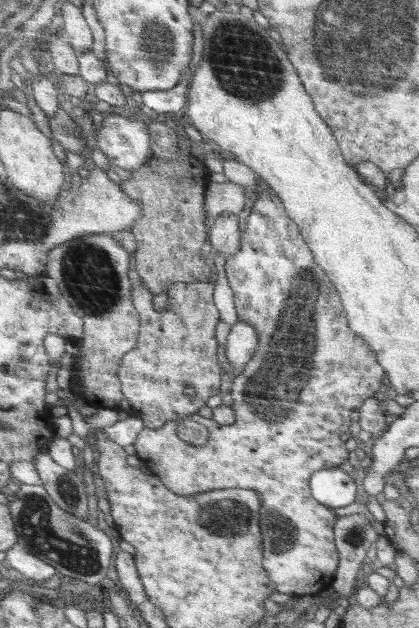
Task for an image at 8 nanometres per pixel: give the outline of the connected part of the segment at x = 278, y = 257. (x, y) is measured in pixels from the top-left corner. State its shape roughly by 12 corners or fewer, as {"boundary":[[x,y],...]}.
{"boundary":[[263,189],[225,273],[260,343],[206,444],[143,428],[177,495],[261,492],[279,593],[331,588],[312,477],[385,377]]}

